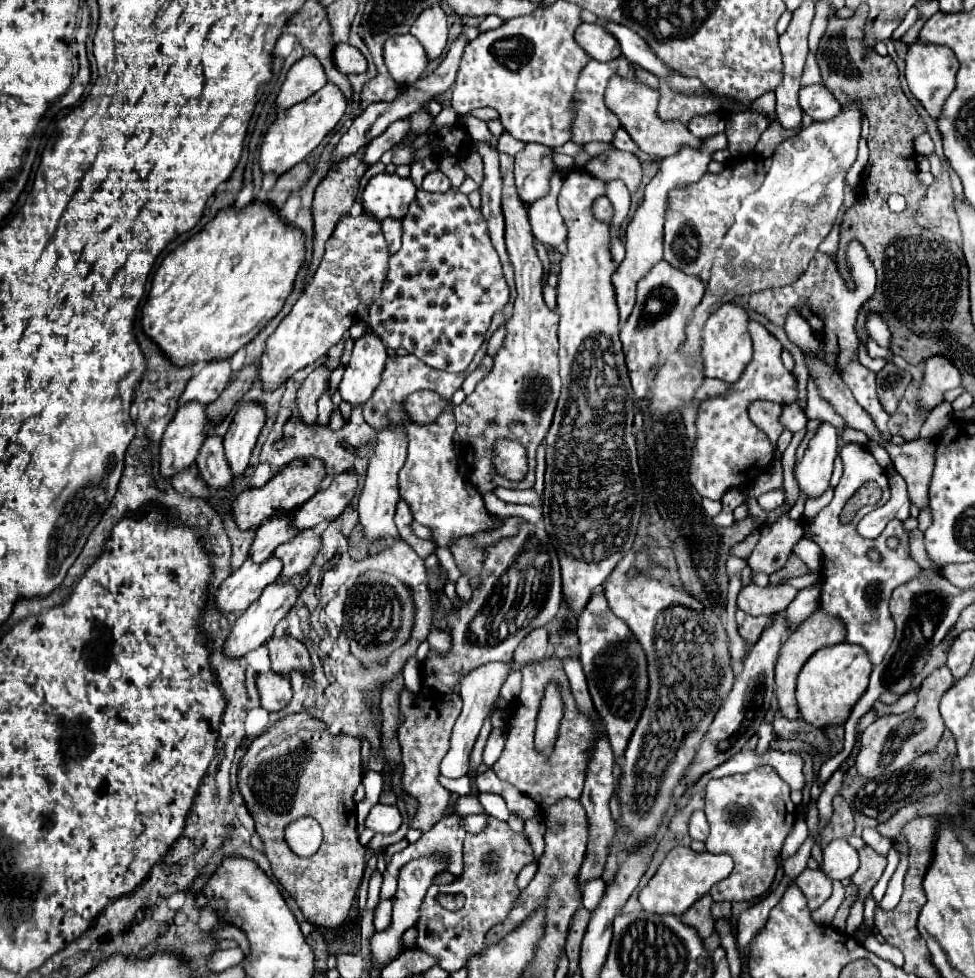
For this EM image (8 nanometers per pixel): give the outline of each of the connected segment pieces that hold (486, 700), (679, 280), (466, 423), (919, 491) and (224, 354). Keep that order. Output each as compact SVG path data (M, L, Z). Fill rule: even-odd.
M487 663L487 665L481 665L481 667L473 669L473 671L469 671L469 675L461 677L463 711L461 711L452 729L450 748L443 759L443 763L441 763L441 775L449 777L449 779L459 779L459 777L469 773L471 749L473 749L475 739L479 735L479 729L481 729L481 725L483 725L483 721L485 721L485 717L489 713L489 707L497 699L499 689L505 683L509 671L511 671L509 663Z
M659 261L637 285L635 309L629 315L629 319L621 325L621 331L619 331L631 387L637 401L647 401L657 369L665 363L669 355L681 349L685 341L685 323L691 319L697 303L701 303L703 293L705 293L705 285L701 283L701 279L689 277L683 271L677 271L665 261ZM649 301L659 301L661 311L649 309Z
M501 155L501 177L503 177L503 215L505 215L505 241L509 261L515 271L517 299L513 317L505 323L507 335L497 355L493 357L493 367L489 375L481 379L477 389L461 403L453 407L457 419L457 435L461 443L461 455L469 465L469 481L477 487L479 493L491 493L495 487L505 489L531 489L535 483L535 455L537 447L543 443L545 433L549 431L559 391L559 359L557 359L557 311L549 309L543 301L541 279L543 265L533 247L533 233L527 217L527 207L517 199L513 187L513 157ZM495 439L515 439L519 441L529 455L529 473L523 481L511 483L495 473L491 465L493 443Z
M915 439L905 445L885 445L887 453L893 459L897 473L905 479L909 499L917 509L925 509L929 505L929 483L933 475L933 441Z
M255 201L241 213L235 213L233 207L223 209L205 225L203 231L171 251L155 271L141 315L143 333L175 367L187 367L199 361L209 363L229 359L241 347L251 343L257 333L281 311L303 261L305 235L299 229L283 223L273 207Z

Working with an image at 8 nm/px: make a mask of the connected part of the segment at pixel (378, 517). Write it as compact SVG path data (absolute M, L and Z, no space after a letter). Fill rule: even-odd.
M385 427L385 429L375 429L377 433L377 443L373 457L369 459L367 467L367 477L363 491L359 495L359 519L365 531L365 539L371 543L381 541L383 537L393 537L397 539L397 527L393 523L395 507L399 501L399 487L397 487L397 475L403 467L405 455L407 455L407 443L405 443L405 431L401 427Z

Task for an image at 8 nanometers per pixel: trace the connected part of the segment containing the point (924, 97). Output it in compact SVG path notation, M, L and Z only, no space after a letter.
M915 41L907 47L907 83L911 93L923 103L923 107L929 111L929 115L933 119L939 117L941 107L945 103L945 99L951 95L951 91L955 89L955 75L957 75L957 57L953 55L953 51L949 51L949 47L941 47L941 45L933 45L933 43L921 43Z

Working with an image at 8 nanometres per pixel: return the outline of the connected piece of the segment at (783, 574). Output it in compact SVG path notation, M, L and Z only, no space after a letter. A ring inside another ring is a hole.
M791 555L789 557L789 561L787 561L787 565L779 571L779 583L781 581L785 581L785 579L791 579L791 577L799 577L799 575L805 575L809 569L807 569L807 565L801 561L801 559L797 559L795 555Z

